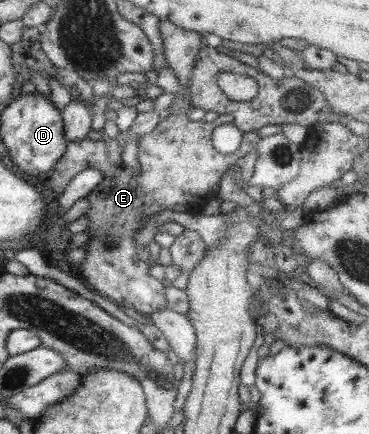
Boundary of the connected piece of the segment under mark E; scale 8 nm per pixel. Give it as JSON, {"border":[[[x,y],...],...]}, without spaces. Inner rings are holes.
{"border":[[[166,19],[159,22],[159,28],[161,36],[163,37],[166,63],[172,67],[174,75],[176,75],[180,85],[182,85],[182,91],[180,94],[175,94],[175,100],[169,107],[171,109],[170,115],[165,120],[159,122],[157,128],[139,139],[140,169],[133,170],[123,162],[113,164],[108,158],[108,147],[106,147],[104,142],[101,139],[92,140],[86,137],[78,141],[67,142],[67,150],[56,164],[56,167],[48,175],[50,179],[47,180],[48,187],[59,198],[80,171],[84,171],[84,169],[97,169],[102,173],[103,180],[86,197],[83,197],[86,201],[90,201],[90,209],[83,215],[88,218],[87,229],[91,233],[91,238],[87,240],[87,244],[85,243],[86,259],[82,263],[82,275],[84,275],[86,283],[92,289],[98,289],[100,295],[106,295],[106,299],[118,302],[125,308],[128,307],[128,309],[133,309],[147,316],[152,312],[166,309],[168,303],[165,297],[164,285],[158,279],[151,277],[149,273],[150,266],[138,258],[138,249],[136,248],[134,235],[143,227],[143,219],[160,213],[164,209],[181,213],[192,213],[198,207],[202,209],[207,204],[206,201],[213,199],[218,193],[218,183],[220,183],[224,173],[236,163],[241,163],[241,159],[246,153],[255,150],[258,142],[261,140],[257,132],[243,133],[240,152],[236,153],[236,155],[224,155],[216,151],[216,148],[211,142],[212,128],[226,123],[232,124],[233,117],[230,114],[220,114],[213,120],[212,124],[206,121],[192,123],[191,119],[188,118],[188,109],[192,107],[189,102],[189,98],[191,99],[189,85],[195,67],[194,61],[197,60],[200,48],[203,46],[200,38],[201,33],[186,31]]]}

